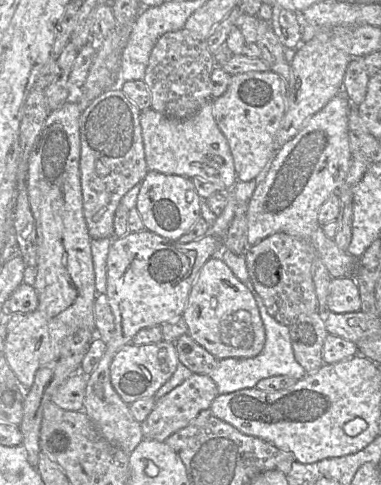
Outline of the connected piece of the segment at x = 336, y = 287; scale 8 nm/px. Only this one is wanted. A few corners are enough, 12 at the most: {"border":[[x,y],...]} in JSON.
{"border":[[353,277],[333,278],[326,309],[338,314],[361,310]]}

